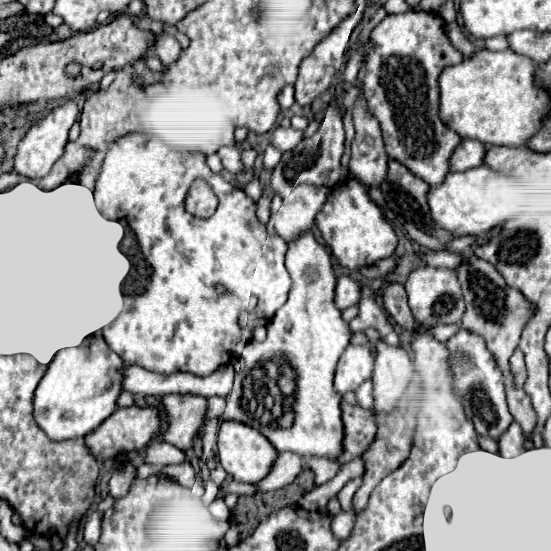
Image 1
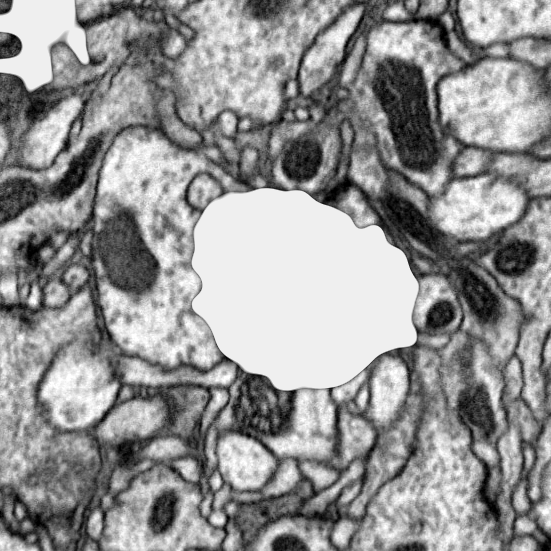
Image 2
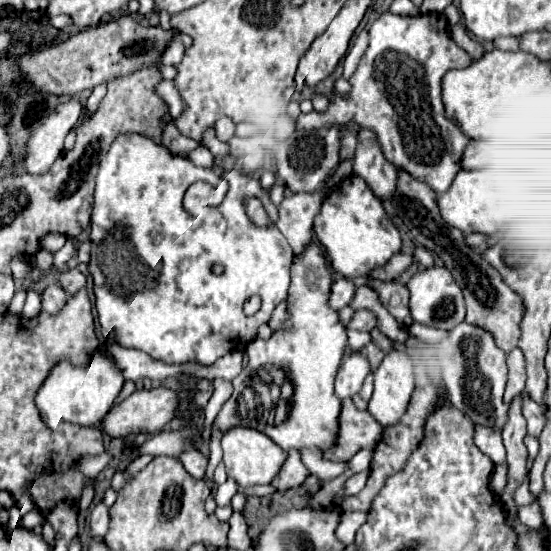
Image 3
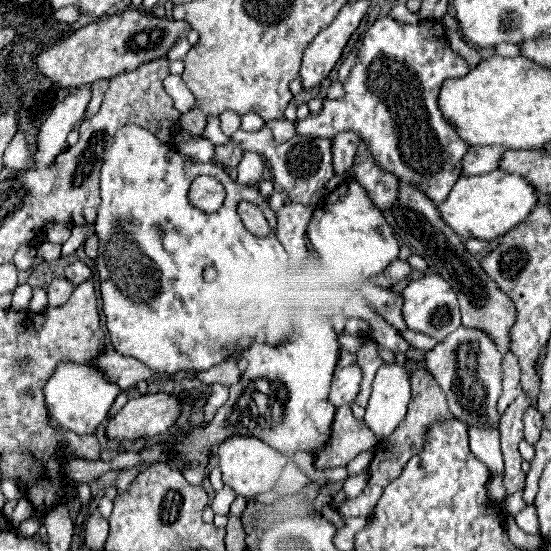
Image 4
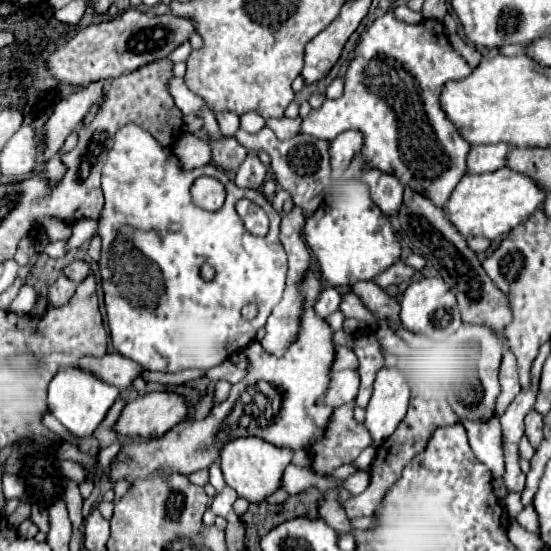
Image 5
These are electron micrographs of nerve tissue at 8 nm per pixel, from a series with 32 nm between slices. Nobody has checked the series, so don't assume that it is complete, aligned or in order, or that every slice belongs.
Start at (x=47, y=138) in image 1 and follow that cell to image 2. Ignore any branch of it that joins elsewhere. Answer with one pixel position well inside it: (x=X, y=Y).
(x=47, y=138)

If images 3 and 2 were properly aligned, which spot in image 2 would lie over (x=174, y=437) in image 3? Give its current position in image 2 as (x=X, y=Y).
(x=170, y=444)

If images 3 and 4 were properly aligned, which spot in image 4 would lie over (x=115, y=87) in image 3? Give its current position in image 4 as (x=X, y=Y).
(x=119, y=80)

